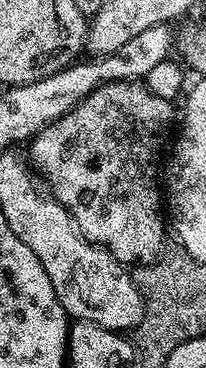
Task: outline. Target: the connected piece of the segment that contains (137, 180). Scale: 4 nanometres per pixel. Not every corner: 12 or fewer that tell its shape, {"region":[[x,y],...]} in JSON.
{"region":[[104,83],[33,135],[80,234],[125,265],[166,247],[178,119]]}

